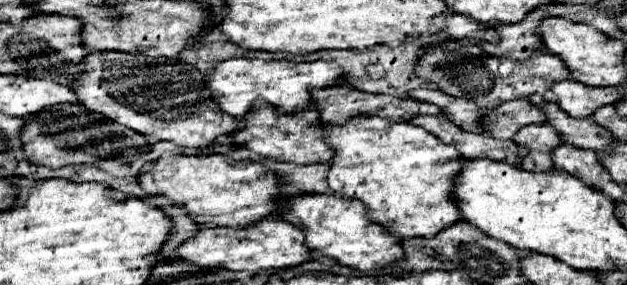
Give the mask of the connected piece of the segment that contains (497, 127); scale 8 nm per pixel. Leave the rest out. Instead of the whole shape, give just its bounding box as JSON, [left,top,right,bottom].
[483,99,547,141]

